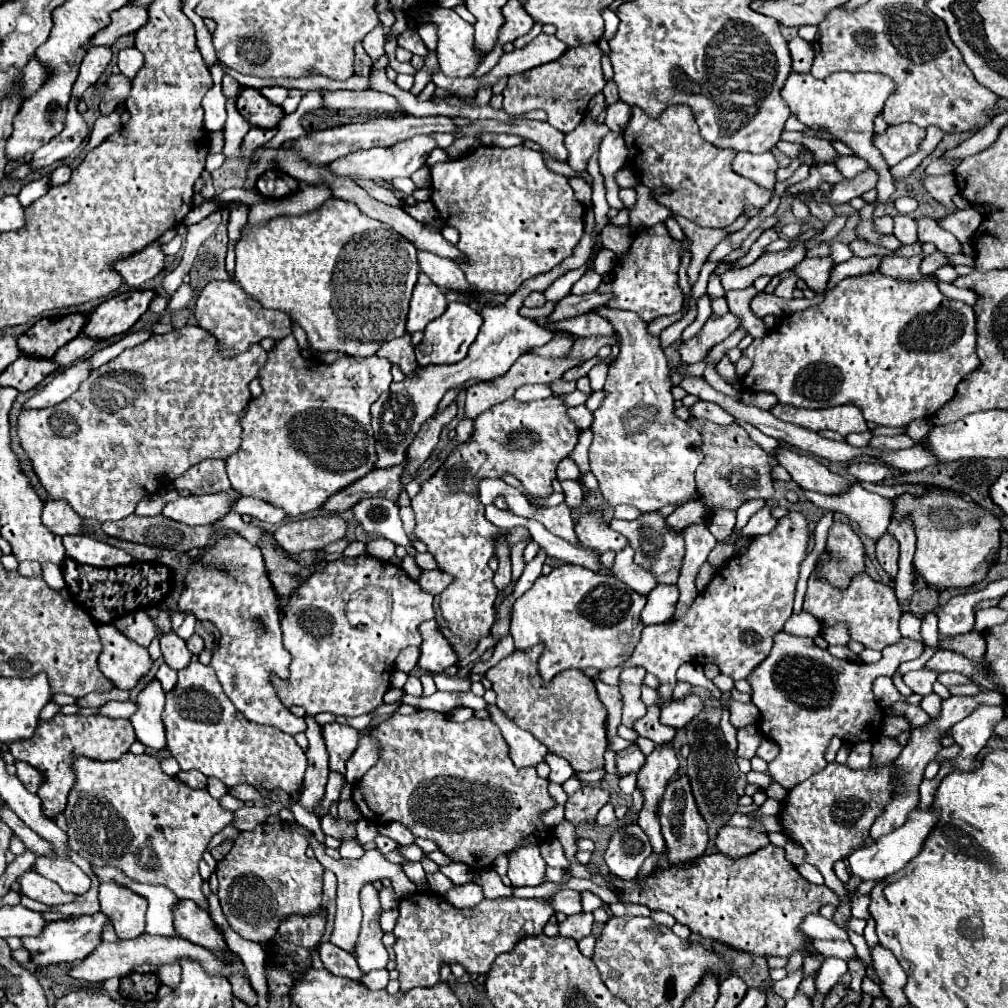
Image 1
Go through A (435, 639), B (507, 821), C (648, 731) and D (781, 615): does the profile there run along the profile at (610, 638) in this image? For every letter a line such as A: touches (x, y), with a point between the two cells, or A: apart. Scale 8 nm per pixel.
A: apart
B: apart
C: apart
D: touches (635, 646)

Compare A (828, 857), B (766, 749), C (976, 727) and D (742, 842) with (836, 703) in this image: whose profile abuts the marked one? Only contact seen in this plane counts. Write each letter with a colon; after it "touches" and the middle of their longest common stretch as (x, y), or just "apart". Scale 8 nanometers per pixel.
A: touches (809, 776)
B: touches (776, 742)
C: apart
D: apart

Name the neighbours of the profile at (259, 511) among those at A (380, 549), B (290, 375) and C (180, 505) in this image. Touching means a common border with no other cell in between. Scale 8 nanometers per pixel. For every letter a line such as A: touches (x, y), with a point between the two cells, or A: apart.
A: apart
B: touches (265, 502)
C: touches (229, 500)

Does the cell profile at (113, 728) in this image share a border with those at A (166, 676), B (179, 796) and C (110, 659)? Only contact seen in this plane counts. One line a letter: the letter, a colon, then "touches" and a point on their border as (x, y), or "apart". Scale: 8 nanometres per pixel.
A: apart
B: touches (74, 774)
C: apart

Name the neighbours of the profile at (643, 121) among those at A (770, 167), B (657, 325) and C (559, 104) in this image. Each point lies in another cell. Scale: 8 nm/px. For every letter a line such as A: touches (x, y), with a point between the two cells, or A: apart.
A: touches (747, 177)
B: apart
C: apart

